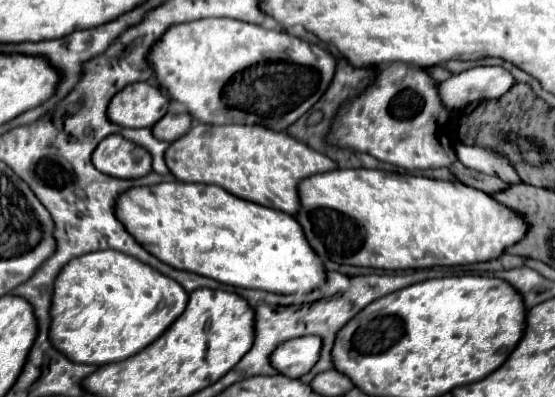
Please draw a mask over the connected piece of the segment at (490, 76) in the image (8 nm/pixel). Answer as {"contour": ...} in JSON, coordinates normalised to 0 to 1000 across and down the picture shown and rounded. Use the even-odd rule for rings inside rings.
{"contour":[[[858,166],[811,191],[789,227],[796,262],[811,277],[811,292],[818,292],[847,257],[901,247],[923,212],[926,196],[915,176],[901,166]]]}

